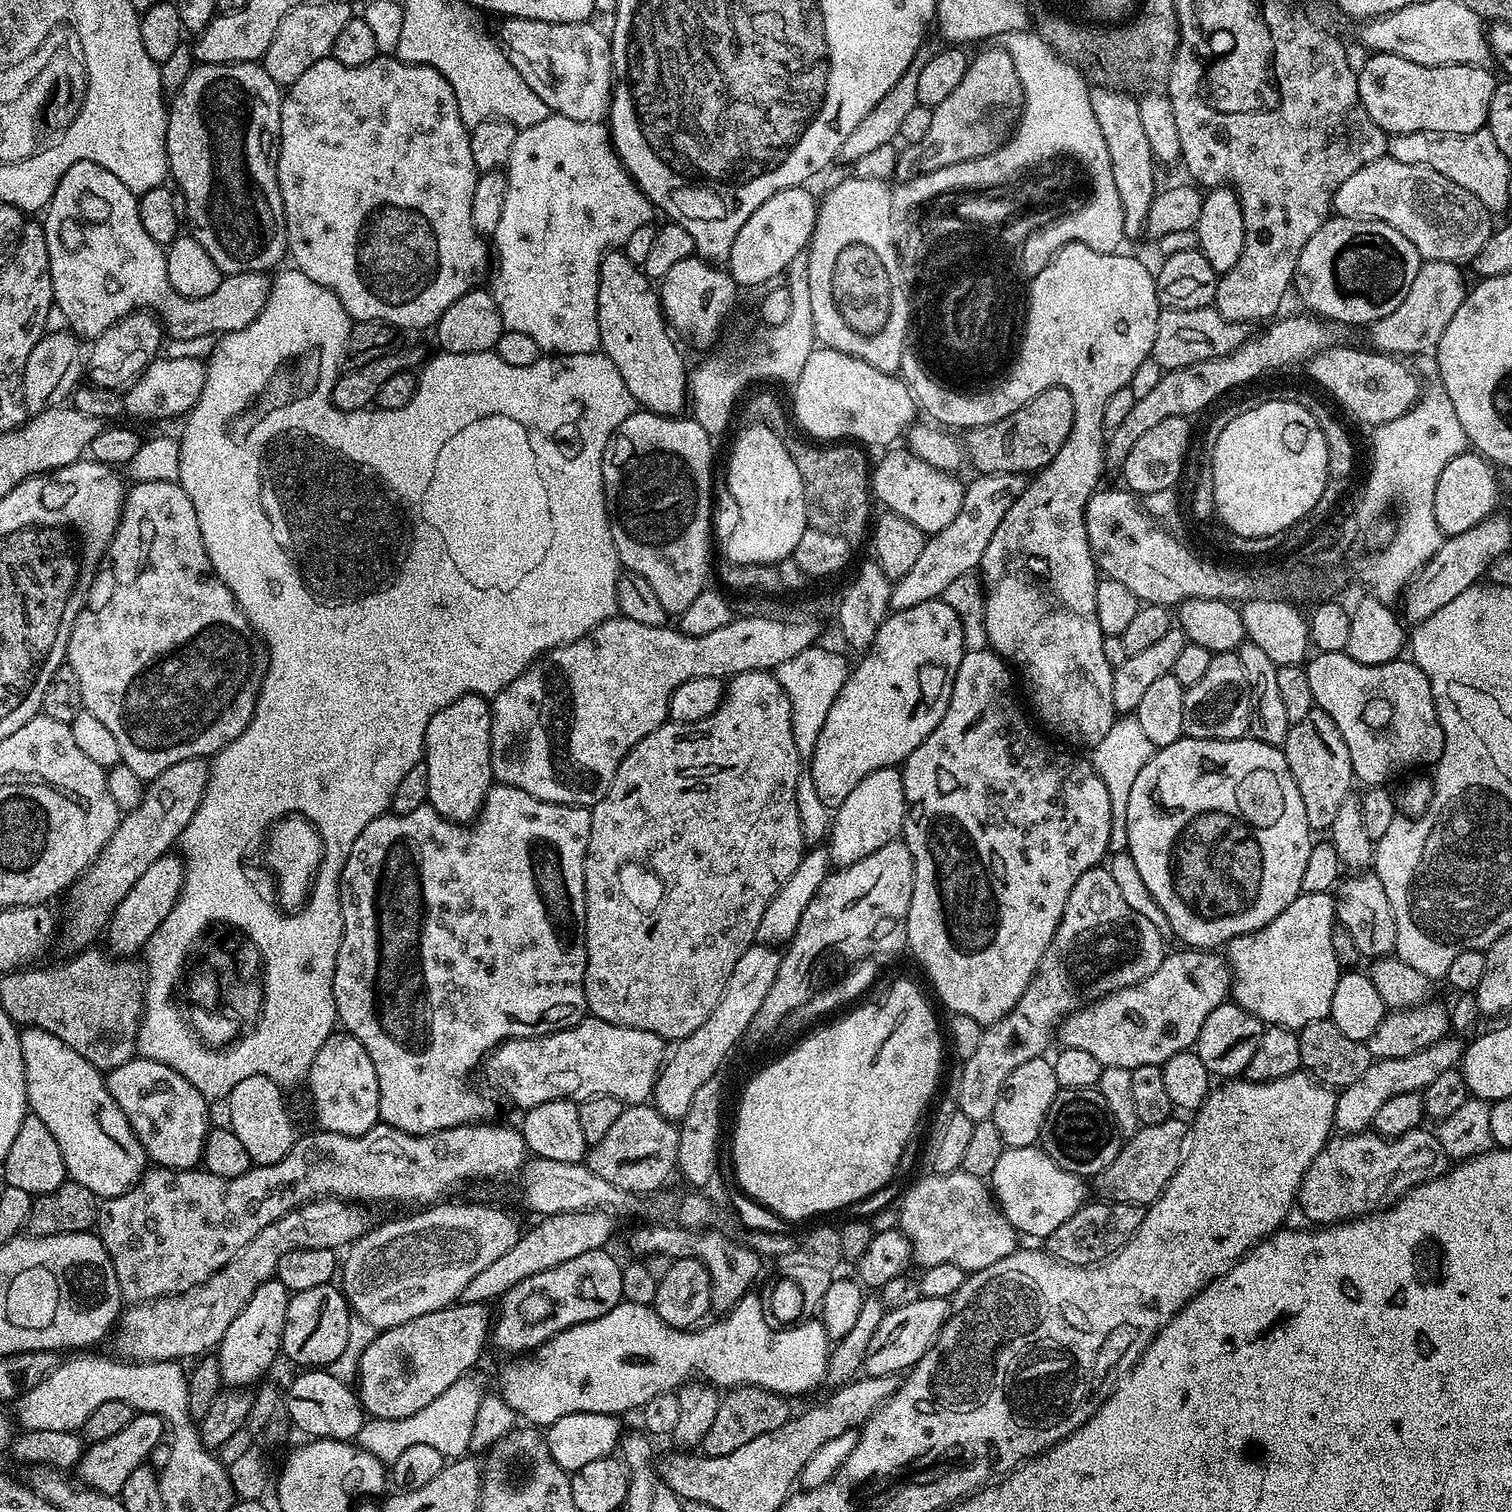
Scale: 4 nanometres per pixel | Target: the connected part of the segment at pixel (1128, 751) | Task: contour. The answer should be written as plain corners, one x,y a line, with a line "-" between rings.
1126,714
1118,718
1110,728
1110,733
1098,745
1093,747
1090,754
1092,765
1106,785
1110,797
1111,828
1108,850
1111,855
1127,851
1128,835
1126,834
1126,809
1129,802
1130,789
1138,778
1138,773
1150,760
1155,752
1150,738
1143,733
1142,726
1135,715

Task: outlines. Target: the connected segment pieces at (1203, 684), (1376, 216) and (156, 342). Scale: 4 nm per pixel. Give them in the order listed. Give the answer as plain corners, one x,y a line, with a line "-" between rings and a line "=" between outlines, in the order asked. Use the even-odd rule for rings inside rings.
1217,652
1206,674
1184,689
1184,736
1195,740
1238,740
1249,735
1254,705
1252,691
1236,652
=
1384,155
1374,162
1366,162
1362,170
1354,170
1332,199
1332,212
1346,218
1358,218
1359,220
1381,220
1406,234
1410,242
1418,250
1421,261
1437,260
1438,262
1450,262
1460,264
1464,260
1471,261
1486,246
1486,242
1494,231
1493,213
1489,212
1470,190
1458,186
1458,182
1450,182
1450,178
1442,178
1438,170
1430,170
1426,166
1410,166
1406,162
1398,162
1392,156
=
137,310
124,316
91,341
92,349
86,352
87,383
95,388
127,389
161,355
163,340
166,340
166,329
155,311

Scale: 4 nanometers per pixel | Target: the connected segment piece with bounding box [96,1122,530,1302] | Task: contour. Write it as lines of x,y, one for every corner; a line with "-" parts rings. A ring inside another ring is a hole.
383,1122
376,1124
370,1130
366,1130
366,1134
361,1136
347,1136
346,1134
312,1130
309,1136
301,1135
293,1148
289,1150
289,1153
276,1165
253,1166
249,1172
242,1174
238,1178
218,1178
214,1174
203,1170
175,1172
169,1168
149,1167
132,1189
121,1196
107,1197
99,1205
96,1213
98,1235
112,1259
112,1265
118,1278
120,1295
125,1301
132,1300
128,1302
147,1302
159,1300
162,1296
179,1296
182,1292
190,1292
192,1289
205,1284
218,1270
222,1270
222,1266
226,1266
226,1262
230,1262
230,1258
234,1258
234,1254
238,1254
245,1248
250,1242
250,1238
254,1238
254,1234
258,1234
258,1230
266,1230
266,1226
270,1226
270,1222
278,1222
278,1218
282,1218
287,1212
293,1212
294,1209
300,1208
303,1204
309,1204
311,1200
335,1198
337,1200
359,1202
364,1206
373,1206
372,1204
431,1206
441,1203
445,1198
451,1197
448,1195
451,1192
458,1191
467,1180
508,1180
512,1175
515,1177
523,1169
530,1156
528,1147
524,1144
524,1135
520,1133
519,1127
512,1126
512,1128
507,1128
504,1124
496,1123
463,1124
462,1126
454,1126
450,1130
438,1130
434,1134
422,1134
421,1136
418,1134
406,1134
406,1130
398,1130
394,1126

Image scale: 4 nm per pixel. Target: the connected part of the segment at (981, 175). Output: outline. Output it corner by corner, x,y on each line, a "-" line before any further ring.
1036,30
1007,32
998,38
999,47
1014,58
1014,68
1018,70
1020,85
1024,91
1022,115
1008,141
998,151
989,156
966,162
954,162
954,166
942,166
933,172
924,172
912,180
904,180
901,188
894,192
894,204
901,213
908,213
908,204
924,200
944,188
977,188
980,184
996,184
1004,176
1014,174
1019,177
1022,165
1051,152
1076,152
1084,156
1092,176
1096,176
1096,200
1079,214
1071,214
1060,224
1041,230
1039,236
1029,240
1020,249
1020,270
1025,277
1037,276
1052,260
1052,255
1067,244
1085,244
1095,252
1116,252
1124,235
1124,214
1118,190
1114,186
1114,174
1110,166
1110,150
1106,150
1106,138
1098,130
1098,118
1090,110
1089,85
1084,85
1075,63
1065,60
1048,41
1043,40

